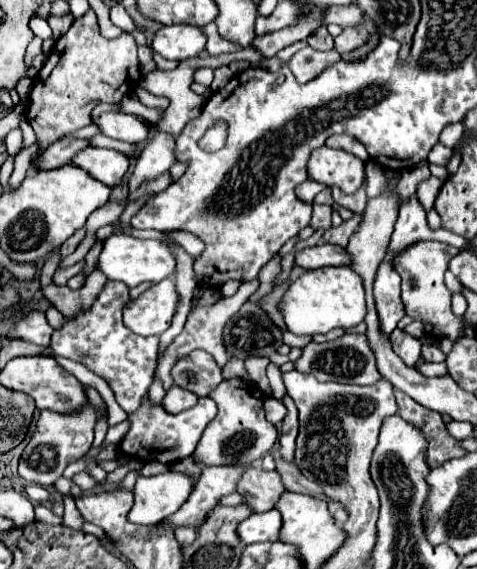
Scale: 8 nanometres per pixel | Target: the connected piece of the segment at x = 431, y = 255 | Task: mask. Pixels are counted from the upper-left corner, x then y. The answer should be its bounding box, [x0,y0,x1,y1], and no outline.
[393,241,461,341]

